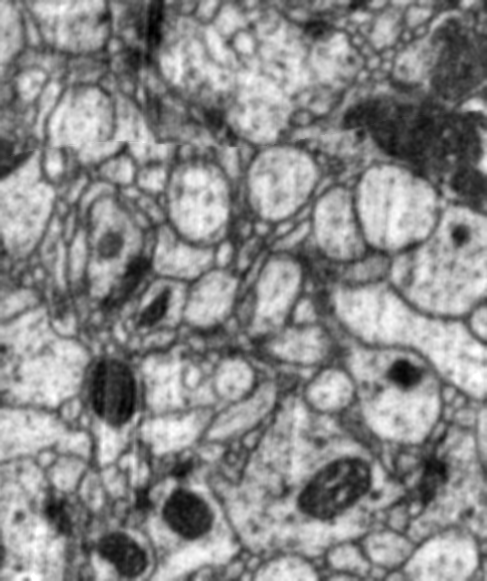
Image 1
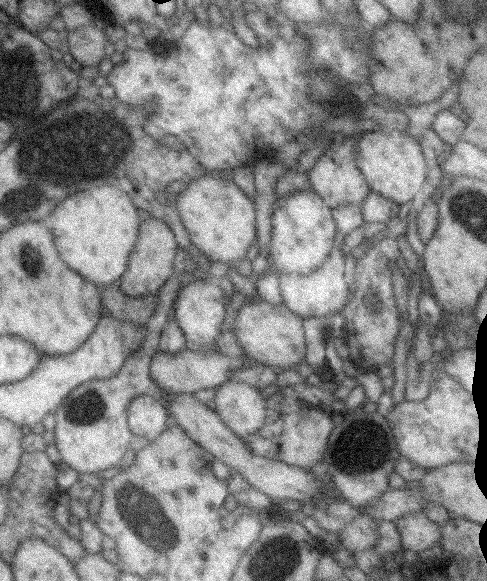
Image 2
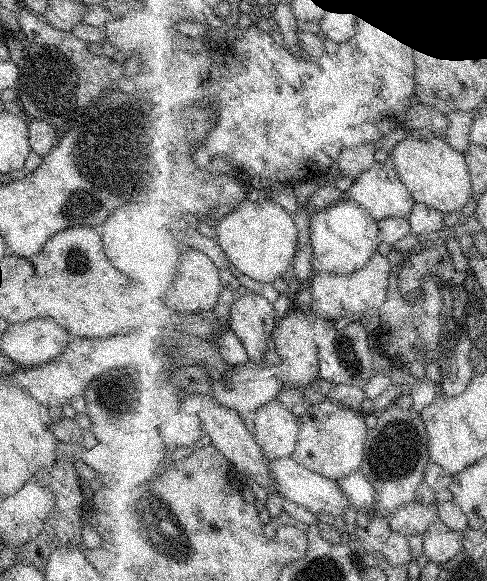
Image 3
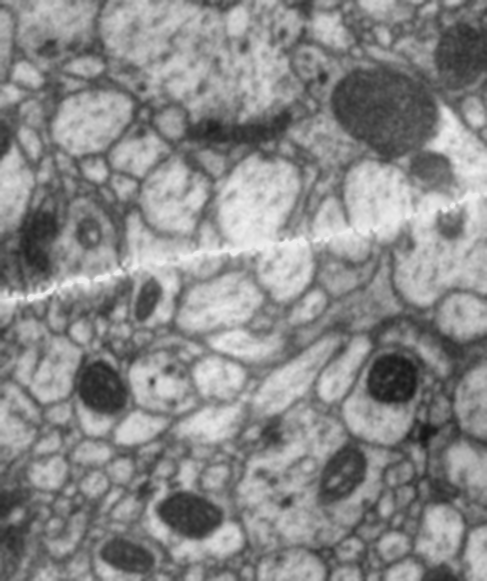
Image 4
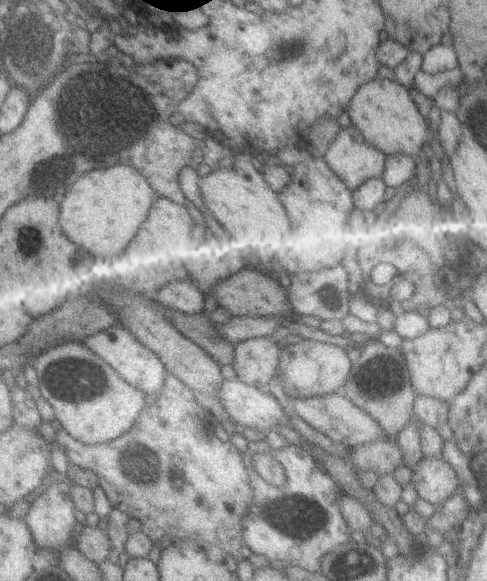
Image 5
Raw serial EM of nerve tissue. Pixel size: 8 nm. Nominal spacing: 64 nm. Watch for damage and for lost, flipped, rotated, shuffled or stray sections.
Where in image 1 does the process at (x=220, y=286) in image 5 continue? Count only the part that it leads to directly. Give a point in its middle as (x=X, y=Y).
(x=213, y=295)

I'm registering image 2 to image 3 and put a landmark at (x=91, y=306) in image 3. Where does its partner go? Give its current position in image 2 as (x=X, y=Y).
(x=56, y=317)

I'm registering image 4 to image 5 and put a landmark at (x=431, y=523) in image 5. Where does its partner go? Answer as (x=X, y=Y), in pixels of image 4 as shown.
(x=43, y=510)

